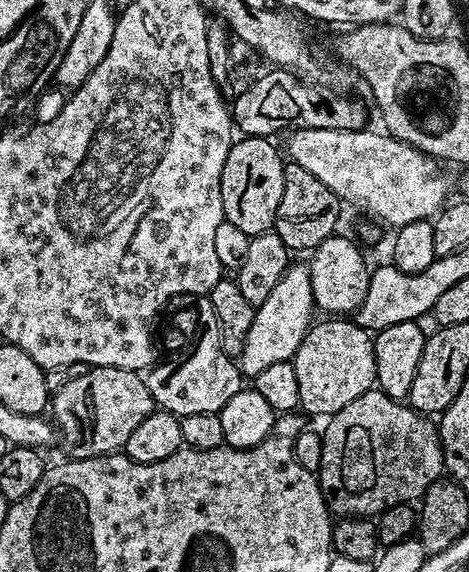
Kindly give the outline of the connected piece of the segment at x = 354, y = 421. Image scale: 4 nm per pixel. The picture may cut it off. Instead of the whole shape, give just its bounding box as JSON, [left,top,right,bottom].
[316,389,445,517]

